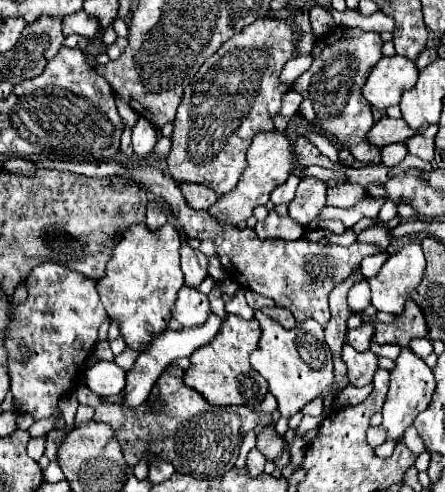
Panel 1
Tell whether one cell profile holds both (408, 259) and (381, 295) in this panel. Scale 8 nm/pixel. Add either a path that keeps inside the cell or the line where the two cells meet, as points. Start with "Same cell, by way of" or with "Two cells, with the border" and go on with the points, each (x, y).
Same cell, by way of (395, 279)

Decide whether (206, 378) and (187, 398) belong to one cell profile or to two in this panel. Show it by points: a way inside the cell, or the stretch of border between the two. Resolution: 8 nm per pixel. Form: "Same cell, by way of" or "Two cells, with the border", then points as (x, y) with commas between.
Two cells, with the border (185, 371), (183, 375), (184, 384), (203, 394), (208, 404), (219, 407), (250, 407), (258, 411)

